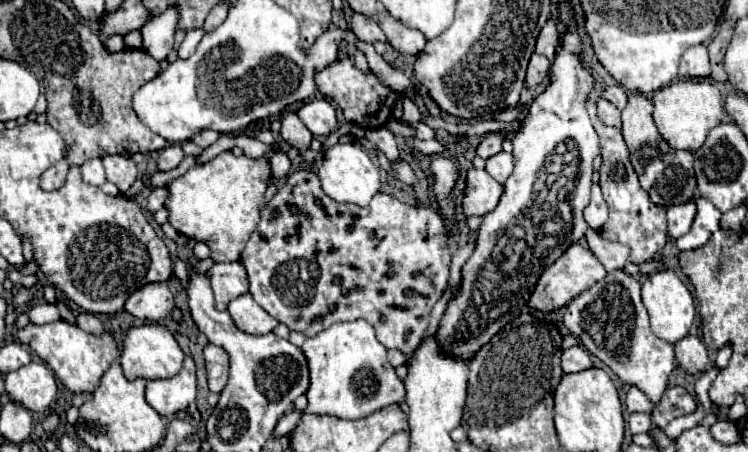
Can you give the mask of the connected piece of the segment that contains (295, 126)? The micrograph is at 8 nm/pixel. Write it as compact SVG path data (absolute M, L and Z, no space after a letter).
M287 112L283 118L281 118L281 136L285 142L289 142L291 146L299 148L301 152L305 152L311 144L311 138L313 134L307 130L307 126L299 120L299 116L295 112Z

